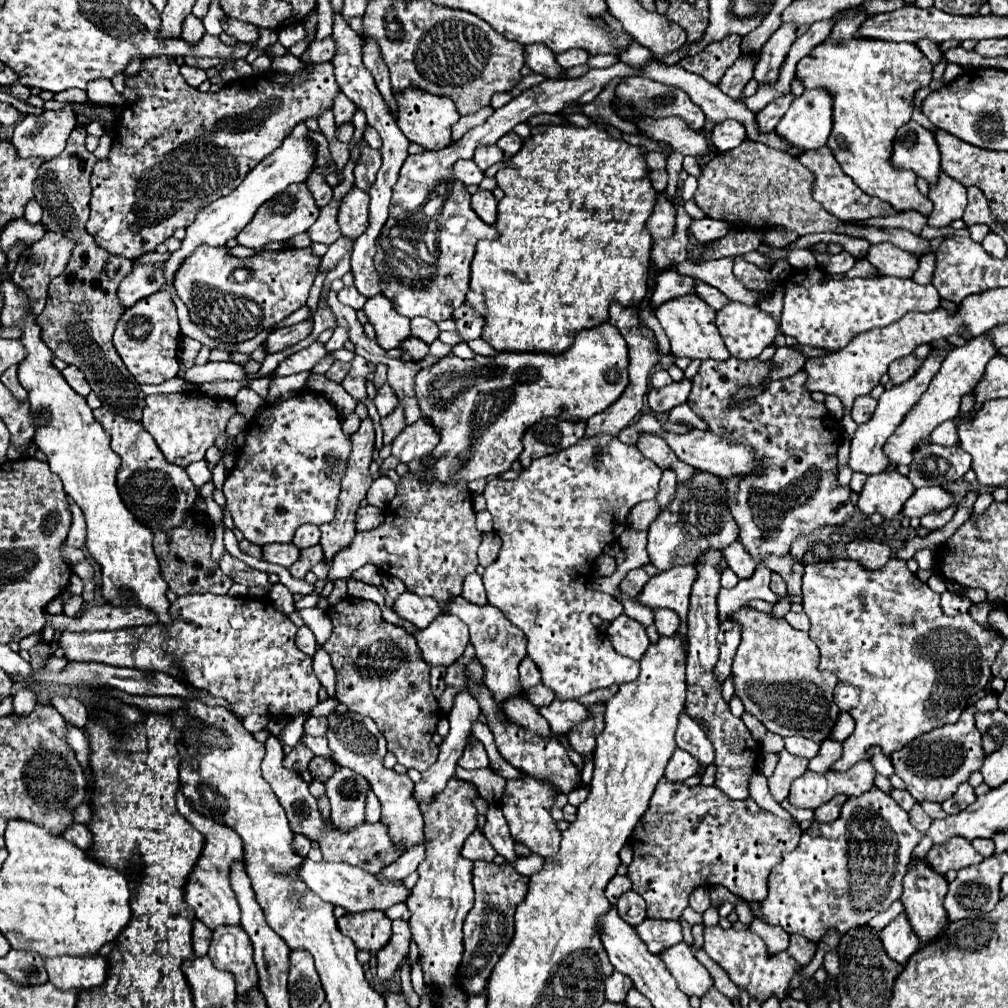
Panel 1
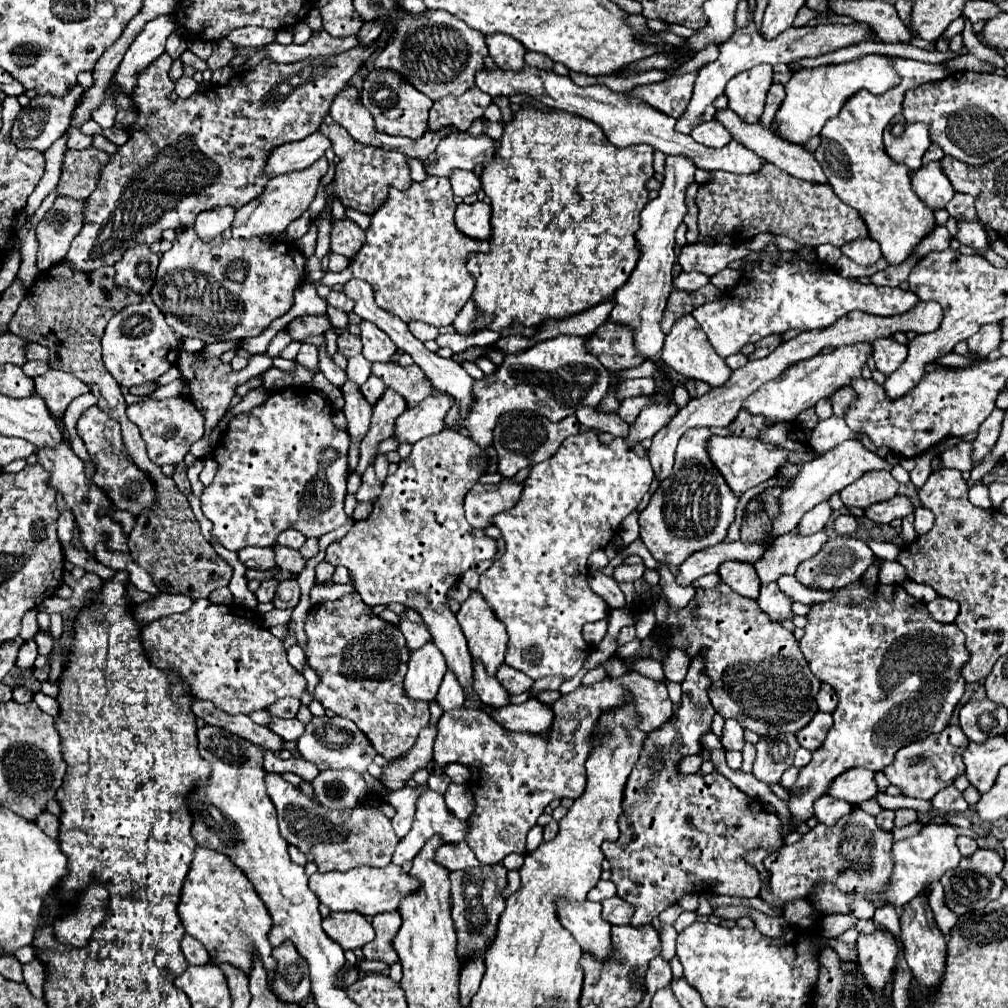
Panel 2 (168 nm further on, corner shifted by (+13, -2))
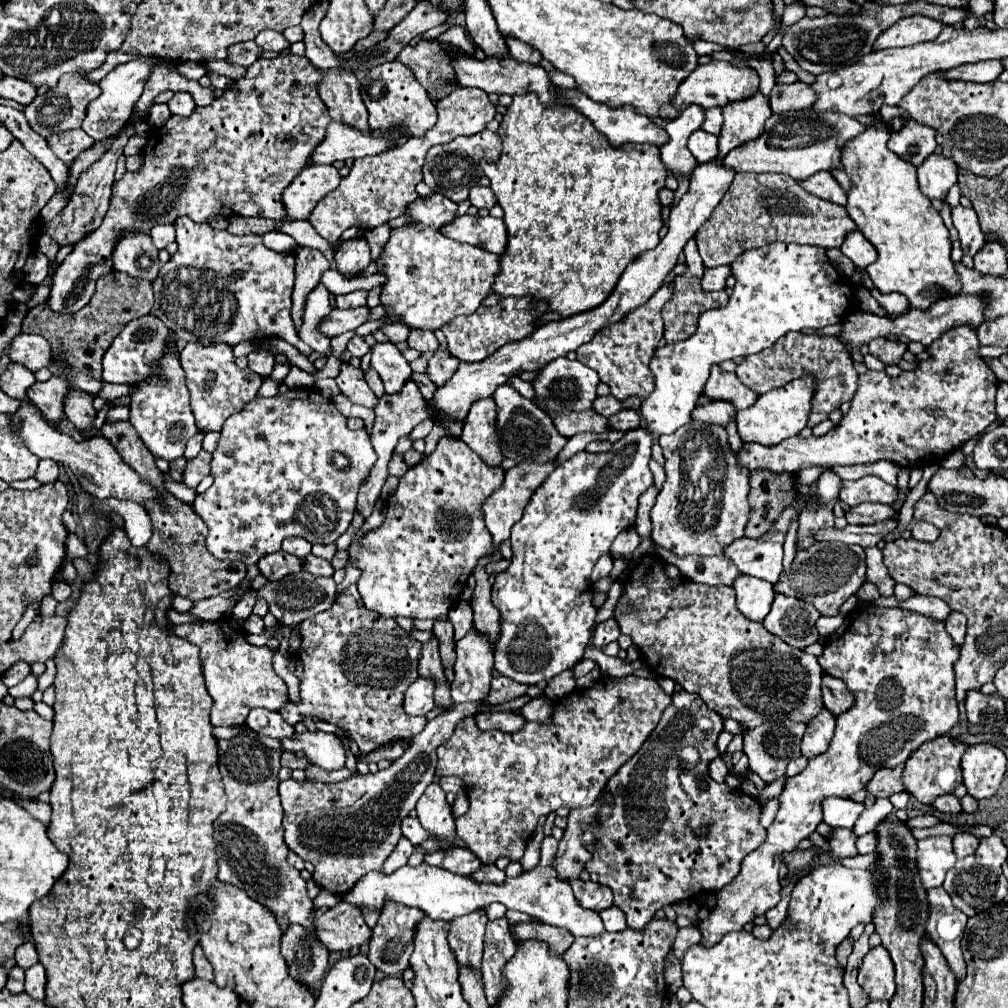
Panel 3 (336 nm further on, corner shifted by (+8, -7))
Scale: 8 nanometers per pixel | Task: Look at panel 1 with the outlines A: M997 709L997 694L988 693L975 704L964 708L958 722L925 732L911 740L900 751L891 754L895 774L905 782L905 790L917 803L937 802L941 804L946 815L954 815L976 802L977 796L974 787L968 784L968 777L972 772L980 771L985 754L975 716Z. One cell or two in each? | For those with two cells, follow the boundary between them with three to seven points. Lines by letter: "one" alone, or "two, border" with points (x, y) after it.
A: two, border (967, 781), (964, 781), (949, 797), (940, 803)

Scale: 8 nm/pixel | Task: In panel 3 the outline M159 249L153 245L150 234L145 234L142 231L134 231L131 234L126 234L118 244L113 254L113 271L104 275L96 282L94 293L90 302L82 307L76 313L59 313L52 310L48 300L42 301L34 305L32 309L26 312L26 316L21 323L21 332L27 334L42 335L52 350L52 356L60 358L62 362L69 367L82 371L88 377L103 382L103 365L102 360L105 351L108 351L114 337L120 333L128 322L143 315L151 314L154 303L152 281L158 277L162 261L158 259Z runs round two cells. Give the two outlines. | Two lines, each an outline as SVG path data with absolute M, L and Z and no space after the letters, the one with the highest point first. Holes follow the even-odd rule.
M134 231L126 234L113 254L113 270L124 272L135 279L145 282L155 281L158 277L162 261L158 259L159 249L153 245L150 234Z
M113 270L96 282L90 302L76 313L59 313L52 310L48 300L34 305L26 312L21 332L42 335L52 350L69 367L82 371L88 377L103 382L102 360L114 337L128 322L151 314L154 303L151 282L135 279L124 272Z

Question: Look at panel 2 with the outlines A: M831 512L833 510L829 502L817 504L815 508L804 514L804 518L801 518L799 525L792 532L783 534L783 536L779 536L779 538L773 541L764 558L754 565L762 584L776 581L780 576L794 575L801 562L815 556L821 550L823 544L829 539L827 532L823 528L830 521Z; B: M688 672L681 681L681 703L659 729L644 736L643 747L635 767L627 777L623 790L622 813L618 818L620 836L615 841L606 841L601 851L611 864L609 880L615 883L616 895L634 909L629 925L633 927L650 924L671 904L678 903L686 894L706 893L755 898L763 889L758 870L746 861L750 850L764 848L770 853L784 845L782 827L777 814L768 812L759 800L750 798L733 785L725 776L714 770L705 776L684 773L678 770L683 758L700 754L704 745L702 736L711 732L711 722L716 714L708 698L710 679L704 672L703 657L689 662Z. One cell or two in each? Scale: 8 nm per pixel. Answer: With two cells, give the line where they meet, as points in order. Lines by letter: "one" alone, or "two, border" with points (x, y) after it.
A: two, border (796, 528), (806, 534), (822, 529)
B: one

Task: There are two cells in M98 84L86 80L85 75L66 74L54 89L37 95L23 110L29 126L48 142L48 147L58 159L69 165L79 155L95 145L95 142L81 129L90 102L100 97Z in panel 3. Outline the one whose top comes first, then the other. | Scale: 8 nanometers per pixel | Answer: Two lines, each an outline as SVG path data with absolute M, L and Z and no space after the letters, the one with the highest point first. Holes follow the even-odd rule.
M66 74L60 78L57 87L37 95L32 103L25 107L23 113L31 129L47 140L51 135L81 128L89 103L100 95L98 84L86 80L85 75Z
M81 128L71 131L63 131L57 135L51 135L47 139L48 147L58 159L69 165L79 155L95 145L95 142Z

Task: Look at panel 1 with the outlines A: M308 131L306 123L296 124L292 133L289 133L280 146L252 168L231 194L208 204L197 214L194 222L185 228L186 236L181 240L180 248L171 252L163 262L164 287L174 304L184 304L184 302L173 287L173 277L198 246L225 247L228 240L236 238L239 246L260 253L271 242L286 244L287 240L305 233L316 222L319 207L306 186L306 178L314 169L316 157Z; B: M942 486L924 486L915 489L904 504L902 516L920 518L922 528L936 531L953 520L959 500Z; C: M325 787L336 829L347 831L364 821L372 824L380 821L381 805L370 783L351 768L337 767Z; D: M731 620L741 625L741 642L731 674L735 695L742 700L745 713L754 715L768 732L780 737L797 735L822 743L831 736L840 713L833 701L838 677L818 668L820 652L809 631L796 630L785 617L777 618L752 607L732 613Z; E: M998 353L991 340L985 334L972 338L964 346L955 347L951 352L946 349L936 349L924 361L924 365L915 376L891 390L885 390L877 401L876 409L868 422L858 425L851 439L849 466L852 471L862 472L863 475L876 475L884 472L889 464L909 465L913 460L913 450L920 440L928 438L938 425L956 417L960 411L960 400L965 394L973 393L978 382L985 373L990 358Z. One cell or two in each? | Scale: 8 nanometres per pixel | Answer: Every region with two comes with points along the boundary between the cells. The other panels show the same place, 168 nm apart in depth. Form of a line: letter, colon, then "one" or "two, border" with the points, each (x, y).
A: two, border (305, 183), (303, 181), (291, 183), (270, 199), (264, 201), (236, 237)
B: two, border (956, 506), (951, 505), (939, 511), (926, 513), (920, 518)
C: two, border (369, 786), (364, 798), (365, 820)
D: one
E: two, border (948, 352), (926, 389), (883, 443), (882, 452), (887, 457), (889, 463)

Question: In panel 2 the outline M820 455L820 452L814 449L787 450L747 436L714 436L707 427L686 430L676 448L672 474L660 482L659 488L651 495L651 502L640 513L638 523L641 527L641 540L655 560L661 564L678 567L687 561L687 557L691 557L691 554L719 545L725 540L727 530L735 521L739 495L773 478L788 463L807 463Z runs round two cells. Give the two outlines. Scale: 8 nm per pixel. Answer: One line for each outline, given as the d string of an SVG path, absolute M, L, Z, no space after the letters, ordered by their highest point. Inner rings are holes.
M695 427L681 436L674 456L672 474L659 484L651 502L639 516L640 537L655 560L678 567L691 554L719 545L735 521L739 495L728 486L708 454L710 428Z
M712 435L708 443L708 454L710 454L711 461L713 461L720 474L723 475L728 486L737 495L741 495L743 492L745 493L750 488L753 488L753 486L757 487L766 480L773 478L788 463L807 463L821 455L820 452L810 448L805 450L787 450L761 442L757 438L751 439L747 436L734 435L728 437Z

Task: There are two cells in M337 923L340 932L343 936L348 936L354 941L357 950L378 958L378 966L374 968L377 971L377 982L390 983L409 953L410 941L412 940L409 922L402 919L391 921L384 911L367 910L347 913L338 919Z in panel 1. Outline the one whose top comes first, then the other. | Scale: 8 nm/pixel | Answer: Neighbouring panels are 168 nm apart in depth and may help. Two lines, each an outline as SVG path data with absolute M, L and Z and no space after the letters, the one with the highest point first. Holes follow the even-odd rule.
M384 911L347 913L337 920L343 936L354 941L356 949L376 956L390 941L391 920Z
M404 920L391 921L390 941L376 955L378 966L377 982L390 983L401 963L407 959L411 938L409 922Z

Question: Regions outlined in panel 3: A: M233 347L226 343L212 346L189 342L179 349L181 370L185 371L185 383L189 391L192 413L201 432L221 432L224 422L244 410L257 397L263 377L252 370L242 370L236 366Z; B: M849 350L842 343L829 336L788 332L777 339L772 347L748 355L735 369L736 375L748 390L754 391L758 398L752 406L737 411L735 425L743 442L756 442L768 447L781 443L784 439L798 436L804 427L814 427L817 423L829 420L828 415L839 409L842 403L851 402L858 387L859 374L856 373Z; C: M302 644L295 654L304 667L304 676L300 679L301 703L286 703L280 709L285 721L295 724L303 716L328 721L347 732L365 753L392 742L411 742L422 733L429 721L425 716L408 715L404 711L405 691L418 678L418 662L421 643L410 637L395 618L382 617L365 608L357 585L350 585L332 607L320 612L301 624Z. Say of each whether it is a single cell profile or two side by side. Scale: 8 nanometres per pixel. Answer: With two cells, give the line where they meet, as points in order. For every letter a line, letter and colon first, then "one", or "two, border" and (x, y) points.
A: one
B: two, border (758, 395), (802, 374), (812, 374), (816, 384), (807, 425)
C: one

